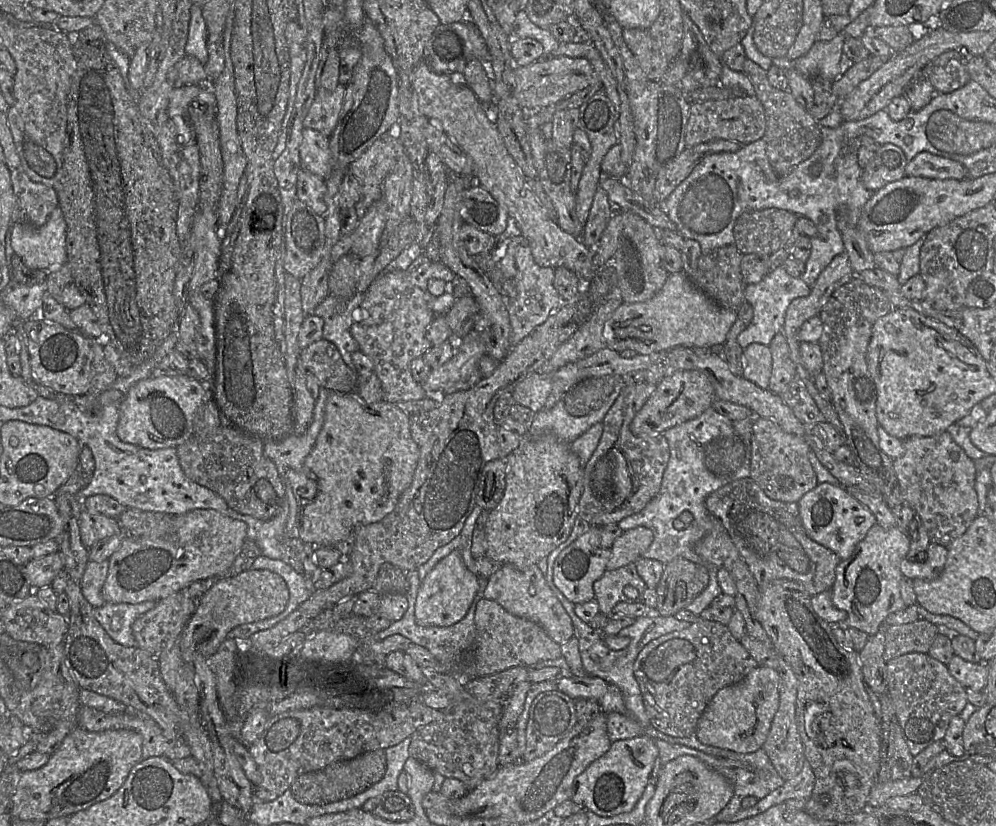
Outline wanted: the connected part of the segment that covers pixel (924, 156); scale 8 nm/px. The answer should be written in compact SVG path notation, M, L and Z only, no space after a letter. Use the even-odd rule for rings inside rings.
M922 151L907 162L905 175L933 179L953 178L962 180L967 178L967 170L956 160L938 156L928 151Z

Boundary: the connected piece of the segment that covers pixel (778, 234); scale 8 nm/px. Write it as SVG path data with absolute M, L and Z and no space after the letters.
M778 208L746 211L735 222L734 244L743 255L771 255L789 238L797 217Z

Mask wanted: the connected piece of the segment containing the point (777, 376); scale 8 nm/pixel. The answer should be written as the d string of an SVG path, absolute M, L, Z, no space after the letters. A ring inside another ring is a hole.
M784 333L776 334L768 346L772 355L772 373L767 389L781 395L787 386L797 379L795 365L790 358L790 351Z

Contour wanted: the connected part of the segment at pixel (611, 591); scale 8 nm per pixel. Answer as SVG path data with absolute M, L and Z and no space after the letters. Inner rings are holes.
M629 563L616 570L606 570L604 574L594 582L594 599L597 601L600 613L612 616L613 609L619 602L640 600L642 602L646 584L639 576L635 563ZM626 586L632 586L638 591L638 596L628 598L624 594Z

